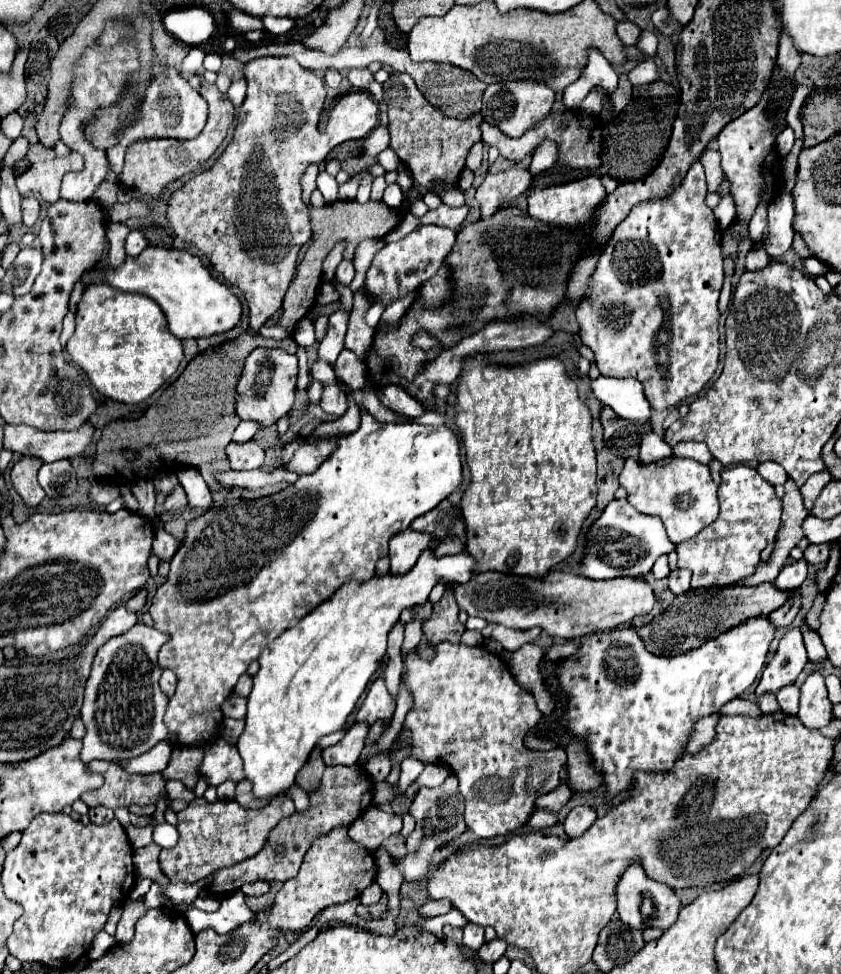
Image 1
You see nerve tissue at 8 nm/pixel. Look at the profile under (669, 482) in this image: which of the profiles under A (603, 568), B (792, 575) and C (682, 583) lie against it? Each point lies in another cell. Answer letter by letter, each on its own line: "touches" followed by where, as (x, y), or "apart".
A: touches (653, 515)
B: apart
C: apart

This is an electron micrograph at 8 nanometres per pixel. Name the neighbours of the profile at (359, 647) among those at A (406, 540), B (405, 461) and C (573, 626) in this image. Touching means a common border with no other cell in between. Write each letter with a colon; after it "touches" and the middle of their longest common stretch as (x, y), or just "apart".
A: touches (412, 567)
B: touches (312, 610)
C: touches (464, 582)

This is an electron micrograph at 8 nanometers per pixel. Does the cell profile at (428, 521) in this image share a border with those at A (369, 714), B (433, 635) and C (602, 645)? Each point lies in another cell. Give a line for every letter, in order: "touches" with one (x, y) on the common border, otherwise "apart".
A: apart
B: apart
C: apart

